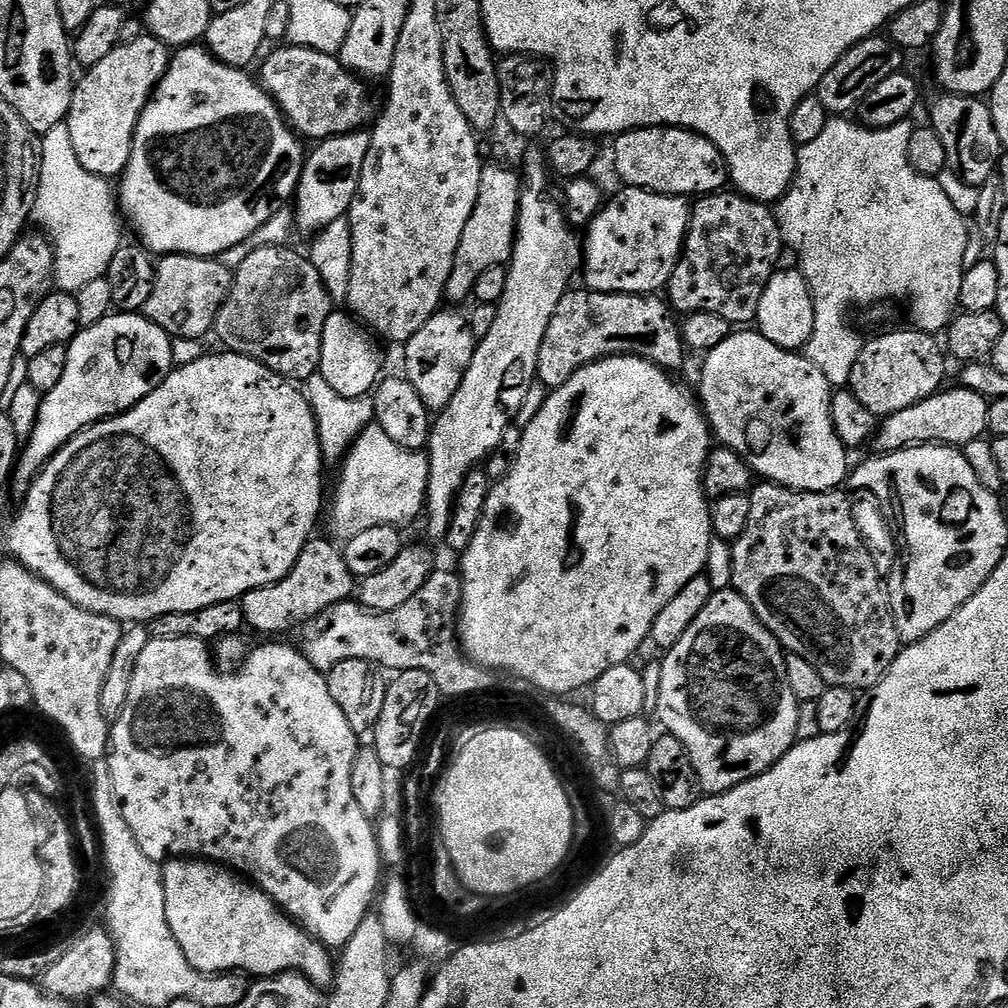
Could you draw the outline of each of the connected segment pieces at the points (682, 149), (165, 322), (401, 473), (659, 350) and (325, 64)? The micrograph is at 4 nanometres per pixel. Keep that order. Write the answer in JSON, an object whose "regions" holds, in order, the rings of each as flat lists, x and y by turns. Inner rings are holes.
{"regions":[[[636,128,632,132,622,132,615,137,612,148,612,160,616,163,616,172,620,175,620,184,629,188,641,188,647,192,657,192,663,196,683,196,699,198,725,191,729,187,728,167,714,142,697,132,686,128]],[[206,256,163,257,156,264,156,286,146,309,148,320,175,339,203,341,204,335,215,329,216,315,232,289,233,269,220,263,224,262]],[[379,426,368,427,361,433,347,451,338,473,340,481,336,484,336,497,330,500,331,535,337,541,347,542,354,538,354,534,362,534,362,530,371,530,373,526,405,526,419,516,421,519,425,511,430,478,427,455,423,451,412,452,398,446,398,442,390,442,386,430]],[[570,290,562,298,562,302,558,302,558,310,554,310,554,318,550,318,546,338,542,338,542,350,538,350,536,378,541,385,545,384,545,389,561,388,563,384,570,382,579,368,585,368,595,360,603,360,605,356,641,356,665,370,683,366,686,349,682,328,678,320,676,324,677,317,667,299,656,294,639,296,633,292,576,291]],[[295,46,277,48,280,48,277,52,263,57,258,80,301,137,309,136,312,142,319,142,347,132,359,132,373,123,378,108,372,105,369,85,355,72,343,68,333,53]]]}

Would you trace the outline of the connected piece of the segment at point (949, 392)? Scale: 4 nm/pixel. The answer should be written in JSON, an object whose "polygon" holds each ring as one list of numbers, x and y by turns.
{"polygon":[[963,386,955,387,945,387,943,390,935,392,930,398,926,398,906,410,898,410,898,414,883,417,874,437,875,451,880,454,901,452,903,448,920,448,924,444,946,444,950,448,963,449,964,445,981,439,988,432,989,397]]}

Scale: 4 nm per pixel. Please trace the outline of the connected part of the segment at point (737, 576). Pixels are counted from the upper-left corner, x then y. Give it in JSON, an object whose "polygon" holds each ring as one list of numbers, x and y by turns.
{"polygon":[[760,482,751,489,750,492,750,523,746,525,746,531,742,534,742,538,738,538,732,544,732,588,738,594,742,594,742,598,746,598,746,602,750,602,750,606,754,610,754,614,765,626,770,629,774,634,774,638,780,643,781,648,784,649,785,653,797,656,798,658,806,658,806,662,810,662,810,666,814,666,814,670,818,670,818,674,822,674,822,678,827,682,828,685,834,688,850,688,853,690,867,690,872,687,878,681,886,675,890,670,892,663,898,658,900,649,902,647,900,642,900,635,898,630,894,626,894,618,892,617,892,606,888,602,888,594,885,585,882,583,882,576,880,580,880,572,876,569,876,560,868,553,868,548,864,545,864,540,860,537,860,528,856,525,856,516,852,513,852,504,848,501,849,493,844,490,833,490,831,492,796,492,792,488,783,488,780,484,774,484,771,482]]}

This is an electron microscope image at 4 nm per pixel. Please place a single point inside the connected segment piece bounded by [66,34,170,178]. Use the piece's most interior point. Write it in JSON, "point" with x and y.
{"point":[107,102]}

